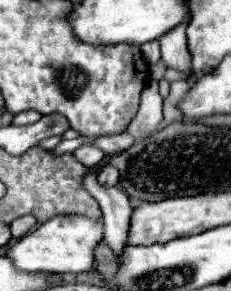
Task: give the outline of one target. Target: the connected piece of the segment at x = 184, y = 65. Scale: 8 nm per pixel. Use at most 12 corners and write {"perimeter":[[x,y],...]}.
{"perimeter":[[187,23],[161,35],[165,65],[191,75]]}

